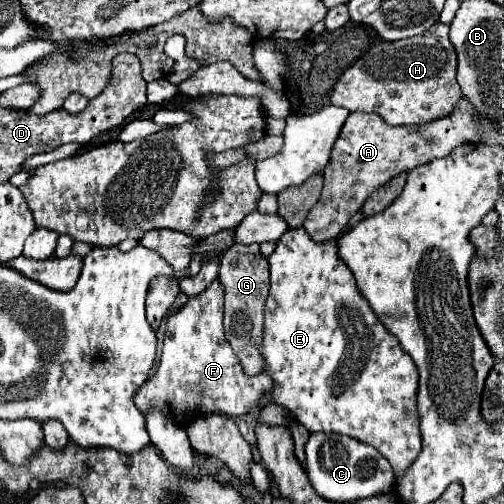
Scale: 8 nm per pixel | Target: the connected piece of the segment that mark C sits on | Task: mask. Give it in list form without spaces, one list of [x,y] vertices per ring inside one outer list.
[[[311,433],[305,445],[307,477],[315,491],[335,503],[357,501],[389,493],[393,487],[393,469],[389,461],[367,443],[339,433]]]

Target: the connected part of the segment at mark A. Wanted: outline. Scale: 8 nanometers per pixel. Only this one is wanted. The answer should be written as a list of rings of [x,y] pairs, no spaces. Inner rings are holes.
[[[461,97],[457,109],[443,119],[421,125],[387,125],[375,113],[351,113],[333,145],[331,161],[323,173],[325,183],[319,201],[309,211],[303,229],[315,243],[337,239],[347,227],[349,219],[361,209],[365,199],[381,185],[403,171],[411,171],[437,157],[447,157],[455,147],[465,143],[479,143],[477,121],[473,121],[471,103]]]

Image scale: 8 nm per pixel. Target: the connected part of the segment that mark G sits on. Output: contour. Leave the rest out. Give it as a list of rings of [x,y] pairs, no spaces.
[[[233,245],[221,255],[219,265],[219,281],[225,291],[225,311],[223,311],[223,325],[225,337],[231,343],[239,363],[247,375],[257,375],[263,371],[261,363],[261,331],[263,331],[263,305],[269,291],[269,263],[261,255],[259,245]]]

